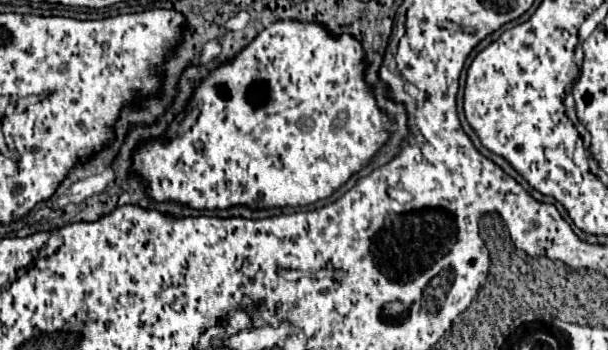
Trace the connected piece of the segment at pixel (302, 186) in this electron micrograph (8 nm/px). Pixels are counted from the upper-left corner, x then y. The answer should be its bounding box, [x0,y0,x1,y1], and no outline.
[133,23,389,209]

